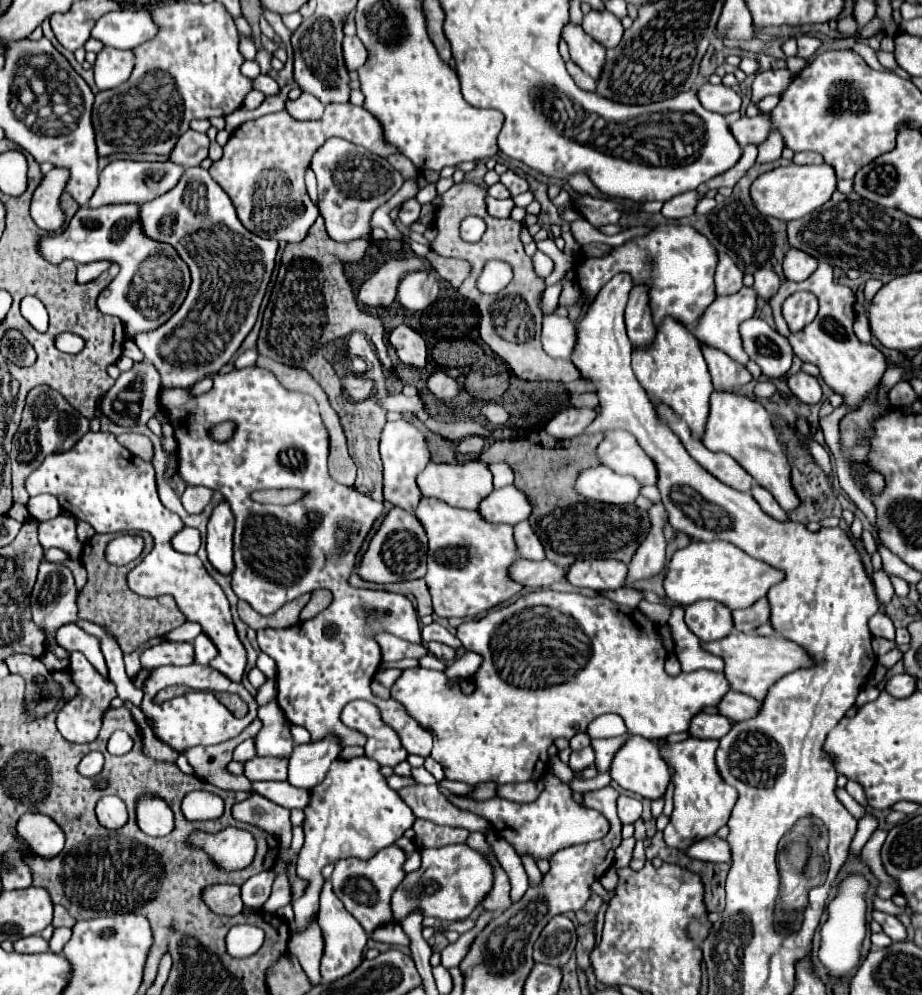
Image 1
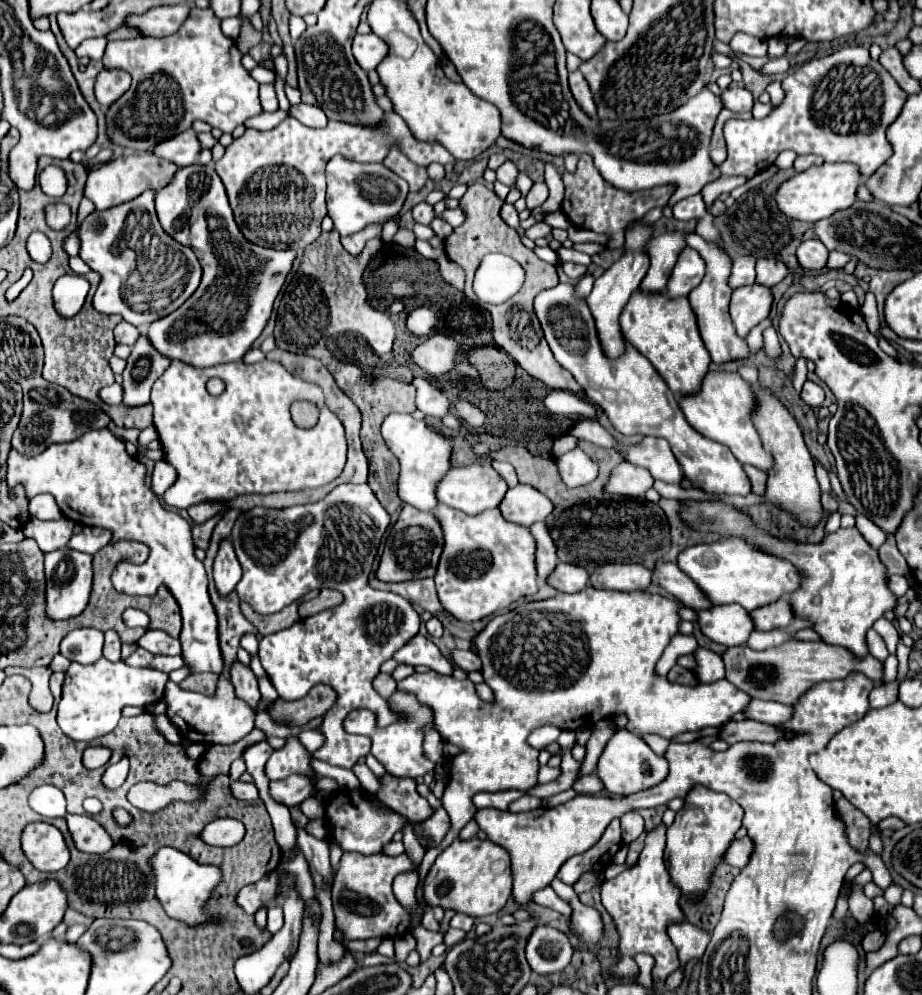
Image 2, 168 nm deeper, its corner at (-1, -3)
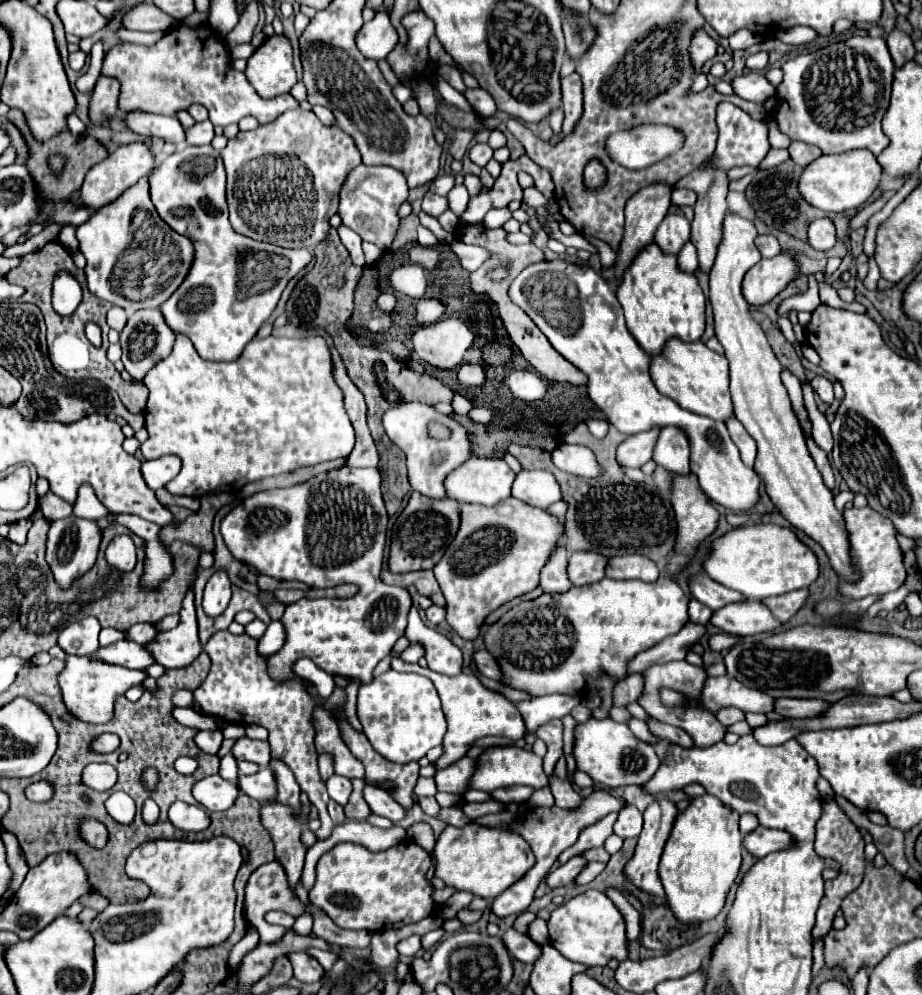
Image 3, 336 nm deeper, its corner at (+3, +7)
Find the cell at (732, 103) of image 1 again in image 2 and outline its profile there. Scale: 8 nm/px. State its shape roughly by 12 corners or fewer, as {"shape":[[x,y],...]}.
{"shape":[[739,86],[723,90],[723,108],[749,112],[751,92]]}

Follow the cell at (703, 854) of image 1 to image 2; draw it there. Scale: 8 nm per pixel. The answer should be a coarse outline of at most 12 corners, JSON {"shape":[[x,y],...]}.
{"shape":[[751,838],[733,840],[723,864],[743,868],[753,850]]}

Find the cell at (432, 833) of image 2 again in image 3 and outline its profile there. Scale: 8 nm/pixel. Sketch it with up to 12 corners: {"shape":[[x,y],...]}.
{"shape":[[417,798],[427,816],[441,810],[435,798]]}

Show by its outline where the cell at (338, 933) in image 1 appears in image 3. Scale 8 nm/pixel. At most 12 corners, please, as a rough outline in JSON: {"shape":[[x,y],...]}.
{"shape":[[271,758],[277,800],[297,808],[301,788],[283,760]]}

